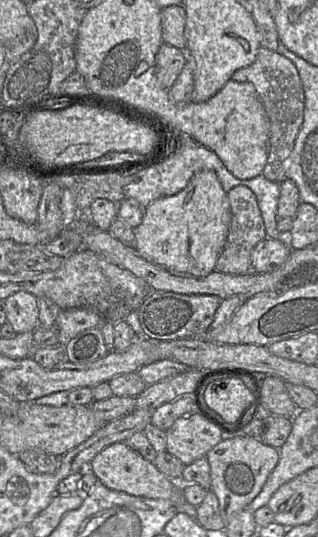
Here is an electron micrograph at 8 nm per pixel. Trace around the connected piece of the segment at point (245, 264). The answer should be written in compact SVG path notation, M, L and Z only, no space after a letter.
M235 186L228 193L231 223L225 246L217 260L215 270L221 273L243 275L251 271L251 255L255 246L264 240L266 230L254 192L246 186Z

